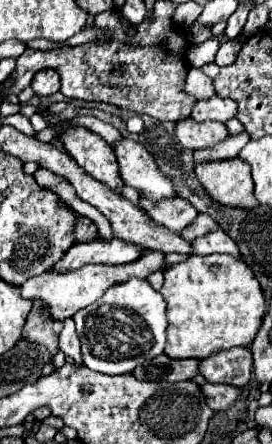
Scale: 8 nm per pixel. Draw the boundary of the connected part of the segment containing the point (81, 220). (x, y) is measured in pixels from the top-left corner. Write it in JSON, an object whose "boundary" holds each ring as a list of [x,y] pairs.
{"boundary":[[[78,216],[78,220],[76,220],[76,238],[78,238],[78,242],[94,240],[96,236],[98,236],[98,228],[94,226],[94,222],[84,218],[84,216]]]}

